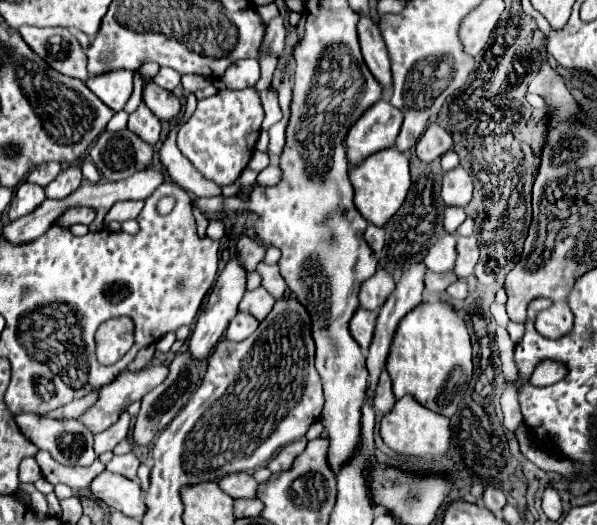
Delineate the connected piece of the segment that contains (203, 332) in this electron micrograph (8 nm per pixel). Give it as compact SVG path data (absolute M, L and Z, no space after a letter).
M237 254L227 262L227 266L223 268L223 272L219 274L217 284L215 284L213 292L209 294L209 300L207 300L203 312L199 314L197 326L195 326L195 330L193 330L191 338L189 338L189 348L191 348L191 352L195 352L195 356L199 356L199 360L207 358L207 352L211 352L211 348L213 348L213 346L219 342L219 338L225 334L227 324L231 322L231 318L233 318L235 312L237 312L239 300L241 300L243 294L247 292L247 276L249 276L249 272L245 270L245 266L243 266L243 262L239 260Z

